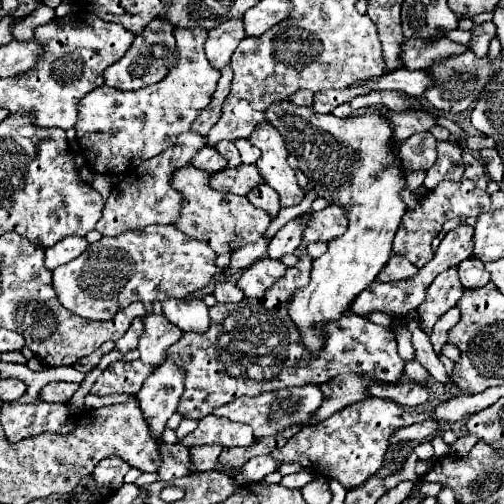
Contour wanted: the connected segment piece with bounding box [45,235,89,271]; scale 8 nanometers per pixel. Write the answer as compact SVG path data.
M63 237L63 241L57 241L53 247L45 249L45 267L53 271L55 267L79 257L87 247L89 243L85 241L85 237Z

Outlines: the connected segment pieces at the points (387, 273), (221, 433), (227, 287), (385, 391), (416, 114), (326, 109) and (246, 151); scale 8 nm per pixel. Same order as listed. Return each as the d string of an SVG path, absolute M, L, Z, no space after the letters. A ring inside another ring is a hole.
M393 255L389 259L389 263L383 267L383 271L379 273L379 281L399 281L399 279L407 279L407 277L415 277L419 269L409 263L409 259L405 257L399 257L399 255Z
M207 415L199 421L199 427L181 439L185 447L199 447L199 445L221 445L221 447L247 447L251 445L253 433L251 427L227 421L223 417Z
M231 280L215 283L213 295L219 303L239 303L245 298L236 282Z
M403 381L397 385L371 385L369 395L379 397L379 399L391 399L403 407L417 407L427 401L429 393L423 385L417 385L413 381Z
M387 111L387 117L393 123L393 137L397 141L405 141L413 133L429 131L431 127L437 125L437 115L433 111L407 111L407 113Z
M343 89L343 91L323 91L323 93L317 93L317 95L315 95L315 105L313 105L313 109L315 109L317 113L328 114L331 113L337 105L341 105L341 103L345 103L345 101L357 97L357 95L365 95L365 93L369 93L369 91L367 91L367 89L359 89L359 91L351 89L351 93L349 93L349 89Z
M239 139L235 141L235 147L241 153L241 161L243 163L255 163L259 159L259 149L255 145L249 143L249 139Z

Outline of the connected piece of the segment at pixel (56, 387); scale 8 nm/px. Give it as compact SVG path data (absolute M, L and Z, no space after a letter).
M57 381L57 383L49 383L41 389L41 397L43 401L59 401L59 403L67 403L71 399L71 395L77 391L79 383L65 383L65 381Z

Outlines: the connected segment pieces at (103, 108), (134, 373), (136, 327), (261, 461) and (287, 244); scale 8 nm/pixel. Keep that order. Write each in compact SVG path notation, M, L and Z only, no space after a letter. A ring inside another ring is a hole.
M175 27L173 35L181 59L163 81L139 91L117 91L115 87L101 85L79 101L79 121L75 131L85 161L95 173L121 175L133 171L141 161L175 145L177 135L189 131L199 111L209 105L219 81L219 71L211 69L203 51L207 31L199 27Z
M115 361L111 363L91 387L91 395L137 393L153 367L143 361Z
M139 317L139 319L135 319L135 321L131 323L131 327L127 329L127 333L125 333L121 339L115 341L115 345L117 345L117 349L119 349L121 353L127 353L127 351L131 351L131 349L137 347L141 335L143 335L143 319Z
M259 455L259 457L253 457L249 459L241 469L241 473L235 477L241 485L247 485L247 483L257 483L261 481L265 475L277 471L279 463L271 457L271 455Z
M297 219L297 221L289 221L283 229L279 229L277 235L269 243L267 255L271 259L281 259L287 253L295 253L295 249L301 245L303 225L305 225L305 221L303 219Z

